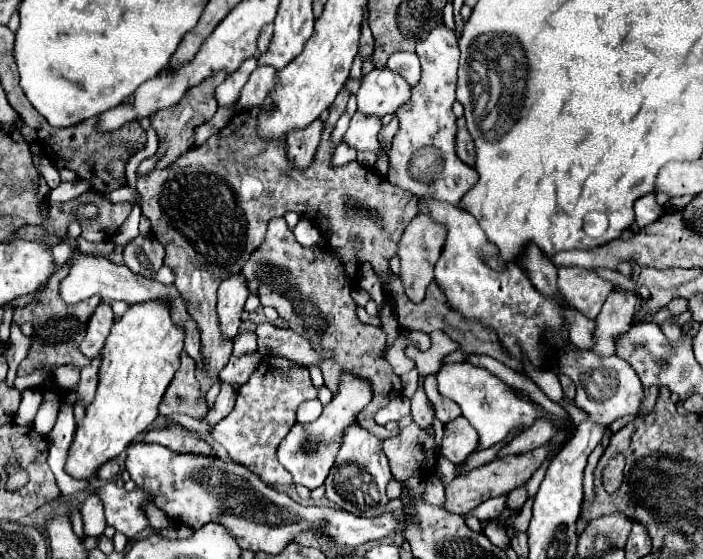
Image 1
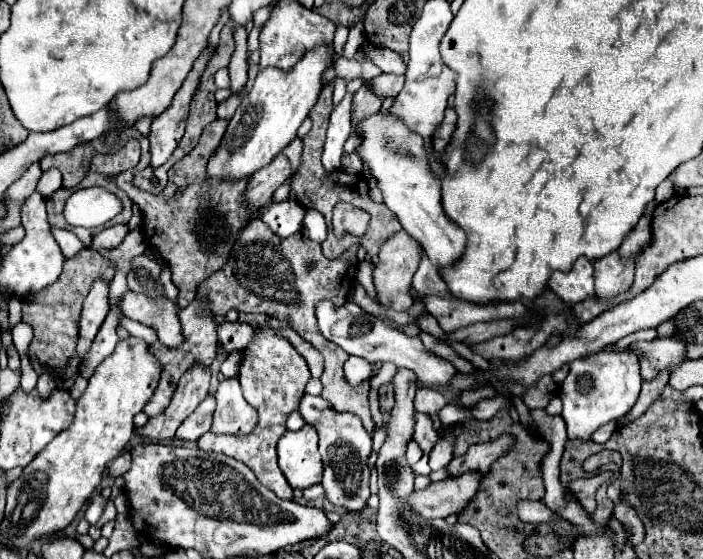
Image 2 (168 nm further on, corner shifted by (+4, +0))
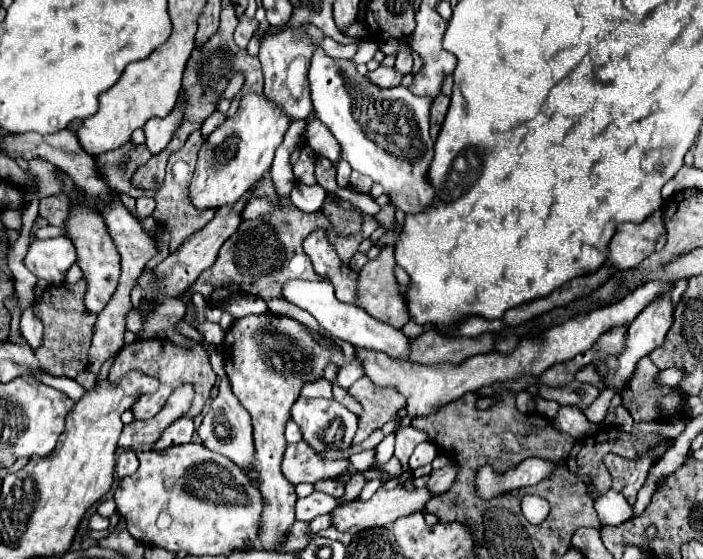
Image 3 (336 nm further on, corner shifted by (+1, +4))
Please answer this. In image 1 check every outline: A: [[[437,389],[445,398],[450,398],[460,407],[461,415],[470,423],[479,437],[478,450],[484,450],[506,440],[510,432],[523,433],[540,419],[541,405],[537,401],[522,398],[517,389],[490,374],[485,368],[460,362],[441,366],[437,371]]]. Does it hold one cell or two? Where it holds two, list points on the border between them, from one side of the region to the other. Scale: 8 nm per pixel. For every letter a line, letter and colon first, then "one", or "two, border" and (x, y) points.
A: one

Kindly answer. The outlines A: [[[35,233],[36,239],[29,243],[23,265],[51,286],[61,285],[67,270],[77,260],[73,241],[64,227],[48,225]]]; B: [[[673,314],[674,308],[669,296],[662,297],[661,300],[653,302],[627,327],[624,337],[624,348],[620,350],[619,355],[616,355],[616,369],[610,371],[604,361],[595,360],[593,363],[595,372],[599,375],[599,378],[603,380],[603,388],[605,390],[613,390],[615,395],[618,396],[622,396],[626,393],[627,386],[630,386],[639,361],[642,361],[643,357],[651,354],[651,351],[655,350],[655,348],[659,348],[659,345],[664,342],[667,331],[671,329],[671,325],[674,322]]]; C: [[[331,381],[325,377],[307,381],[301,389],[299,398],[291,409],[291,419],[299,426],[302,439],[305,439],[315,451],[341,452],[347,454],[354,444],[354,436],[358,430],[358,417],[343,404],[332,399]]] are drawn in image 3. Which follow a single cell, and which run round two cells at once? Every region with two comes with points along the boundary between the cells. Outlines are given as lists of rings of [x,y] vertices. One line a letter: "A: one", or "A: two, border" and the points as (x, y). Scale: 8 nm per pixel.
A: two, border (69, 238), (58, 236), (36, 239)
B: one
C: two, border (300, 395), (316, 397), (331, 399)

